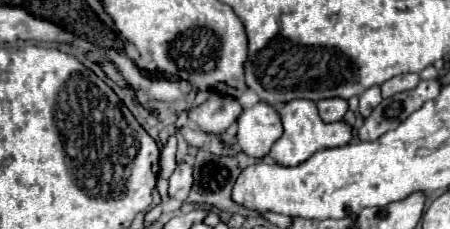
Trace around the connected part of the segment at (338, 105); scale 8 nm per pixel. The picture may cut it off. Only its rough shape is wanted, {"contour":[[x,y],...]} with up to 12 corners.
{"contour":[[346,100],[318,102],[324,122],[340,122],[348,110]]}

